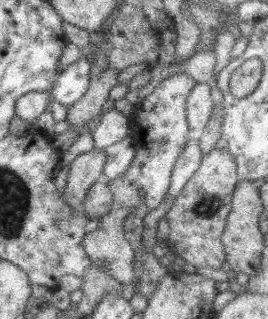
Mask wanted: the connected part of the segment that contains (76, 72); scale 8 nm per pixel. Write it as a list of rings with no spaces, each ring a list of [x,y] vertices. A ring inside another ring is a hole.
[[[85,55],[59,73],[57,82],[49,91],[51,101],[61,104],[66,110],[77,104],[89,87],[91,65],[89,57]]]

